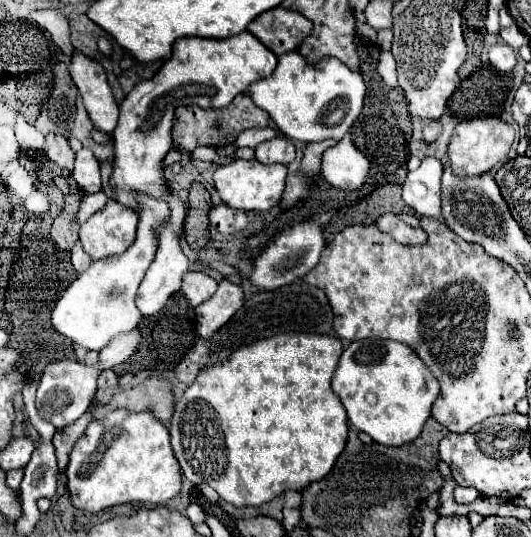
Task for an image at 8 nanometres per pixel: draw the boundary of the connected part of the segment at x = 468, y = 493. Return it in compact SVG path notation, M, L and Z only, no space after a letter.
M461 486L455 488L455 502L459 504L471 504L477 496L479 492L475 488L461 488Z

